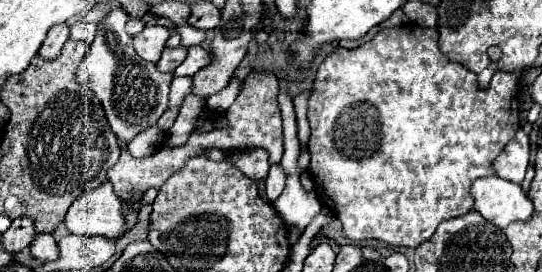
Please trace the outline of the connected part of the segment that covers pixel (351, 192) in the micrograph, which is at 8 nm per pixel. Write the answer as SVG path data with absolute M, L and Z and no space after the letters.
M401 26L401 28L387 28L381 30L371 42L365 42L363 46L355 50L337 48L331 56L325 58L325 62L319 66L313 92L309 96L309 108L307 118L311 126L311 140L309 140L309 154L311 162L307 172L311 174L315 182L315 192L325 208L335 212L335 216L341 220L345 236L353 242L359 240L381 240L391 246L407 246L417 248L419 244L427 242L435 228L449 218L461 216L471 210L473 196L471 196L471 184L477 178L495 174L493 160L499 156L499 152L505 148L505 144L515 136L519 130L519 102L517 102L517 86L519 76L517 74L503 74L497 72L489 84L487 90L481 90L477 86L475 72L467 70L465 66L457 62L449 62L443 52L437 46L437 30L433 28L419 28L419 26Z

